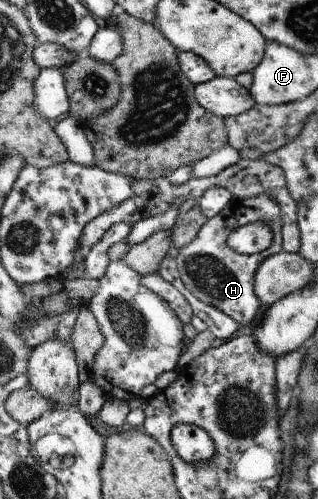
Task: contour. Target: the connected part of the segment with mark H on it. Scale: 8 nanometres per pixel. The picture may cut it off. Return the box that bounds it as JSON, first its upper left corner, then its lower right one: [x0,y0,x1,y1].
[175,194,283,326]

